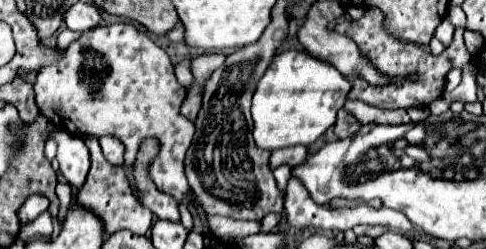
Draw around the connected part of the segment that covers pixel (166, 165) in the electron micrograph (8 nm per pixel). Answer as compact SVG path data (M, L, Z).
M131 23L99 25L85 31L67 49L61 49L61 59L57 63L45 65L41 67L41 71L37 71L35 93L41 113L51 123L55 121L55 125L61 127L63 131L69 131L79 137L85 135L117 137L125 145L125 155L123 155L125 167L131 167L135 163L139 143L145 137L157 137L161 141L161 151L159 157L153 161L153 165L149 165L149 173L161 191L173 195L177 201L187 197L189 185L183 173L183 161L185 161L185 151L195 133L195 123L191 123L179 113L179 107L185 99L185 87L177 83L169 55L161 47L157 47L143 31L139 31Z

